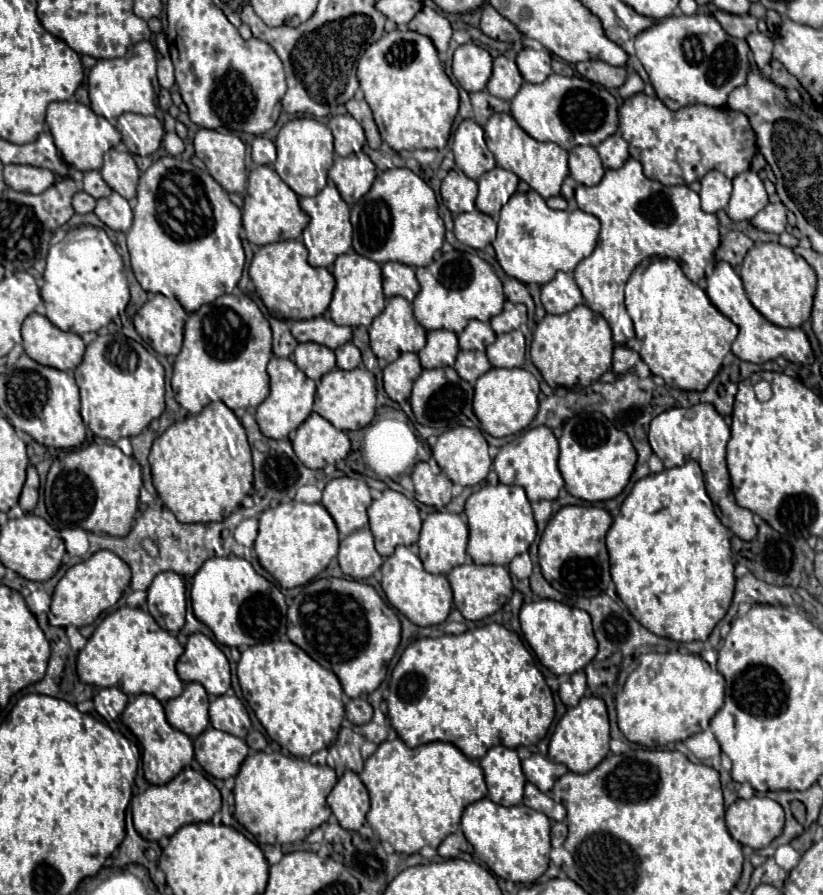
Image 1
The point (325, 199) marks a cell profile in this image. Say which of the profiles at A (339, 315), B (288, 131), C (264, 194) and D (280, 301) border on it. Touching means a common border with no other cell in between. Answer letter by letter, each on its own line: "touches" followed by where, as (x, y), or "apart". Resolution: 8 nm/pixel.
A: touches (339, 255)
B: touches (315, 194)
C: touches (303, 213)
D: touches (308, 255)

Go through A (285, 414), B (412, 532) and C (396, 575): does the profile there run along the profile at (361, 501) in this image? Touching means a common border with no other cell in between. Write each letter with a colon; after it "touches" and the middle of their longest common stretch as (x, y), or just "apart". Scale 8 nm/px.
A: apart
B: touches (367, 514)
C: apart

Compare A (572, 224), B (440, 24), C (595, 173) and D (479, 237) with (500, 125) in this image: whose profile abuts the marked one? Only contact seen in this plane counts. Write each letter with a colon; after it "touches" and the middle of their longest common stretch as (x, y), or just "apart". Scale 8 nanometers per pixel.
A: touches (538, 193)
B: apart
C: touches (567, 163)
D: apart

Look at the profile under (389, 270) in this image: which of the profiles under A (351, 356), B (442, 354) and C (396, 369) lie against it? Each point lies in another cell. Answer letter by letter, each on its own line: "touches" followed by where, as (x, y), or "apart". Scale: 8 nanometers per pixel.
A: apart
B: apart
C: apart

